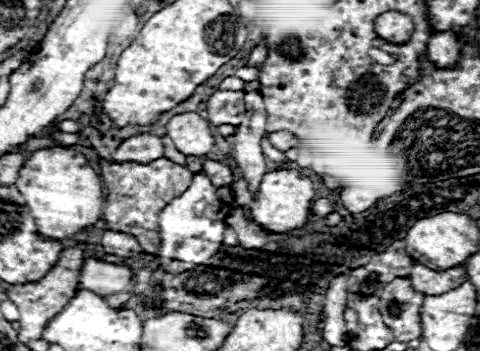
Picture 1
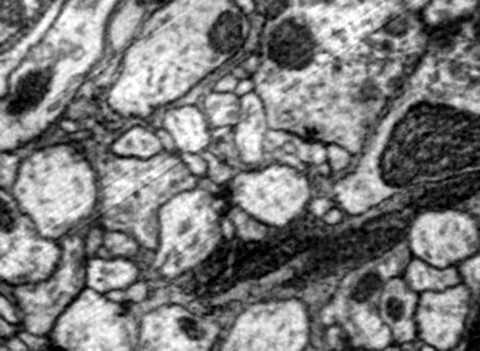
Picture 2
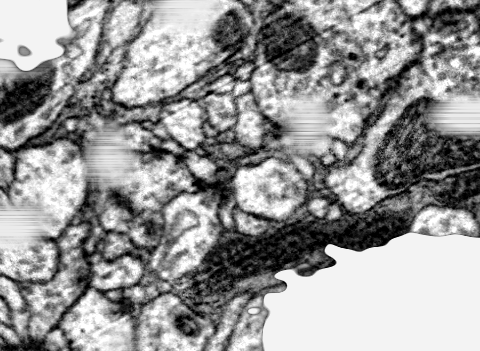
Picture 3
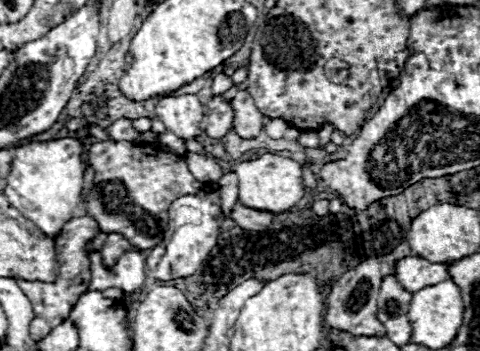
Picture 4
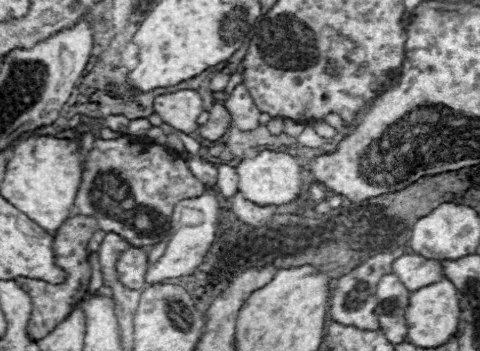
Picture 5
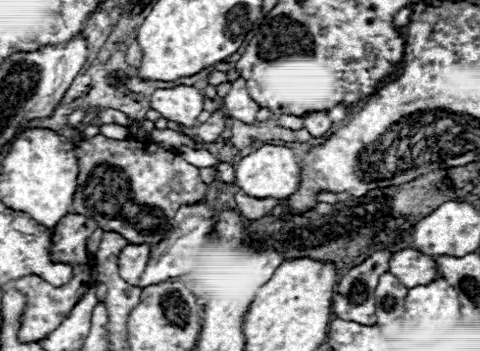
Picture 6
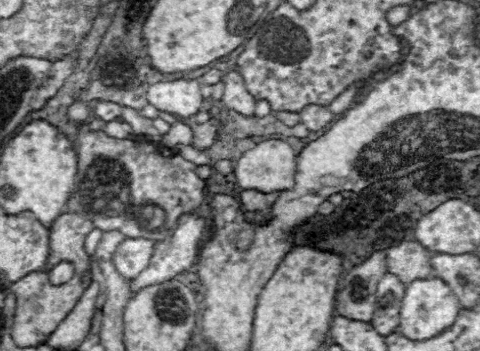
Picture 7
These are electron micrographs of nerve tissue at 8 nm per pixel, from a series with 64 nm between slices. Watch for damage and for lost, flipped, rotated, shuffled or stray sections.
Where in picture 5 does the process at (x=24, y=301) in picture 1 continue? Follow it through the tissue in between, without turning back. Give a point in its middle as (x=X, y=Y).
(x=51, y=304)

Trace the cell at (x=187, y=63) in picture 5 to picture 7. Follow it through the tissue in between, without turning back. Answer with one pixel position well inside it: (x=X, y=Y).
(x=209, y=12)

